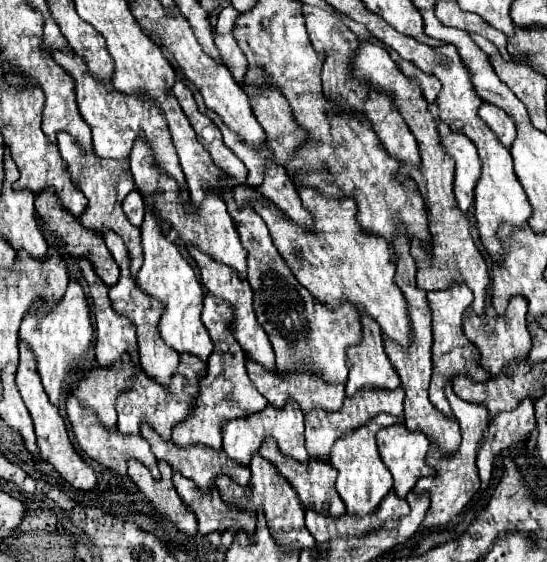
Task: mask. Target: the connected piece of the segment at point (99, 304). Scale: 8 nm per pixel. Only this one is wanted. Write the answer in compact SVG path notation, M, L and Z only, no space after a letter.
M81 257L79 259L79 265L81 265L81 271L83 271L83 277L89 285L89 293L91 293L91 299L93 299L93 309L95 309L95 333L97 333L97 339L95 339L95 359L99 365L109 365L109 363L115 363L121 359L121 353L131 353L137 349L137 341L135 341L135 329L133 329L133 323L125 317L125 315L119 315L109 297L107 297L107 285L101 281L101 277L95 273L93 265L89 263L89 259Z

